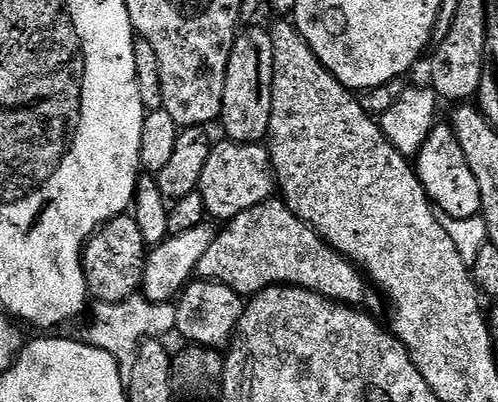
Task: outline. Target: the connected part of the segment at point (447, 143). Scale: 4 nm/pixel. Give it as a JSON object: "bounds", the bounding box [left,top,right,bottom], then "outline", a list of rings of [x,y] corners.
{"bounds":[413,125,482,219],"outline":[[[450,125],[433,127],[418,154],[414,156],[413,166],[425,193],[443,215],[469,219],[482,212],[481,189],[477,189],[477,181],[469,170],[469,161],[465,161],[465,153],[461,153],[461,145],[457,145],[457,137]]]}

